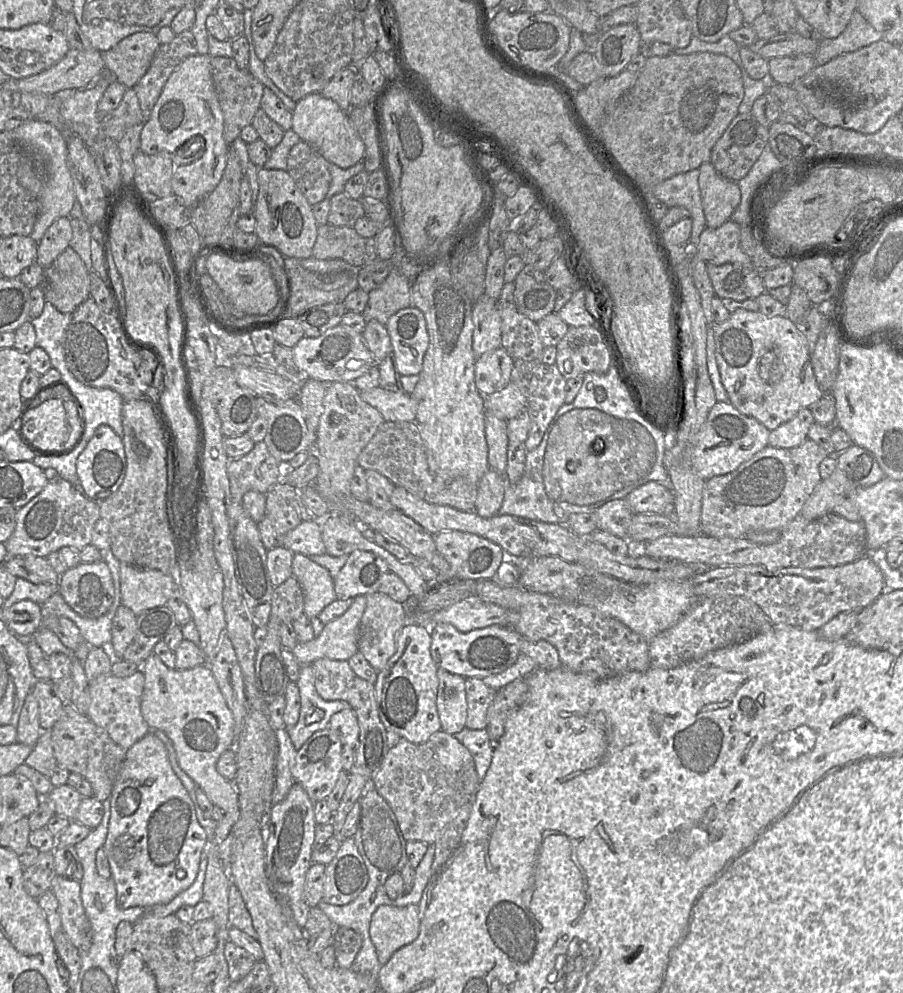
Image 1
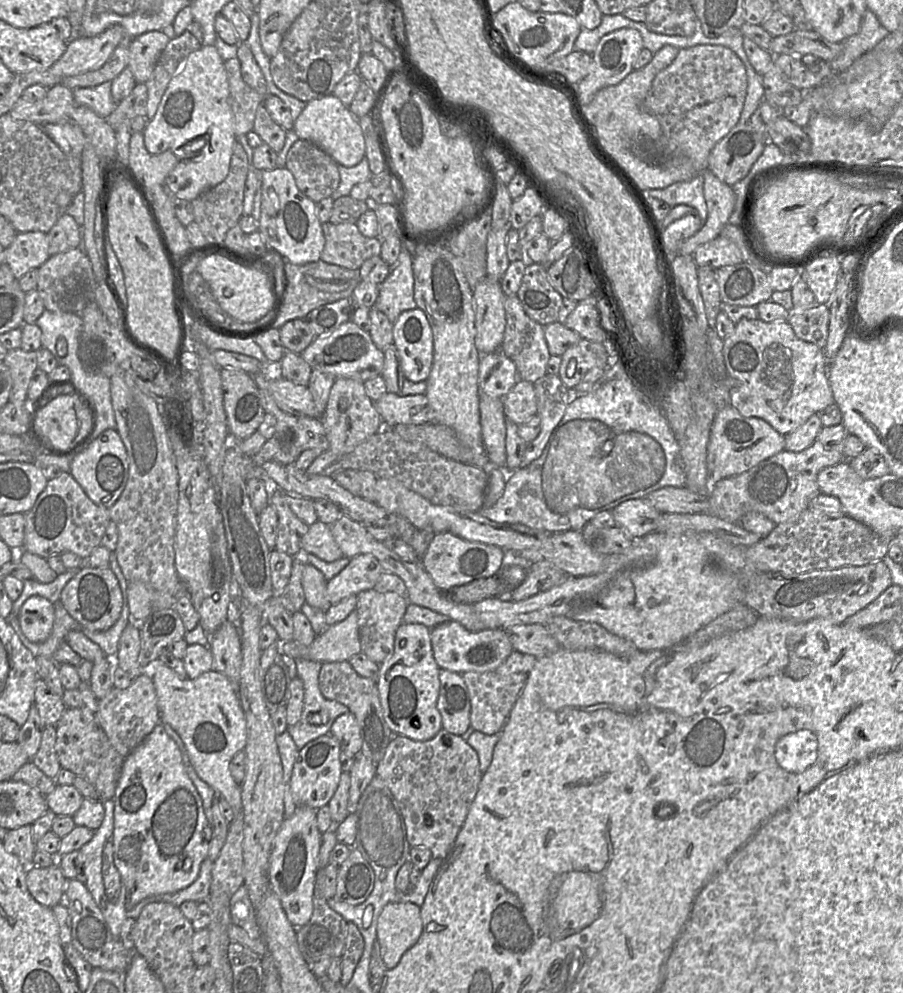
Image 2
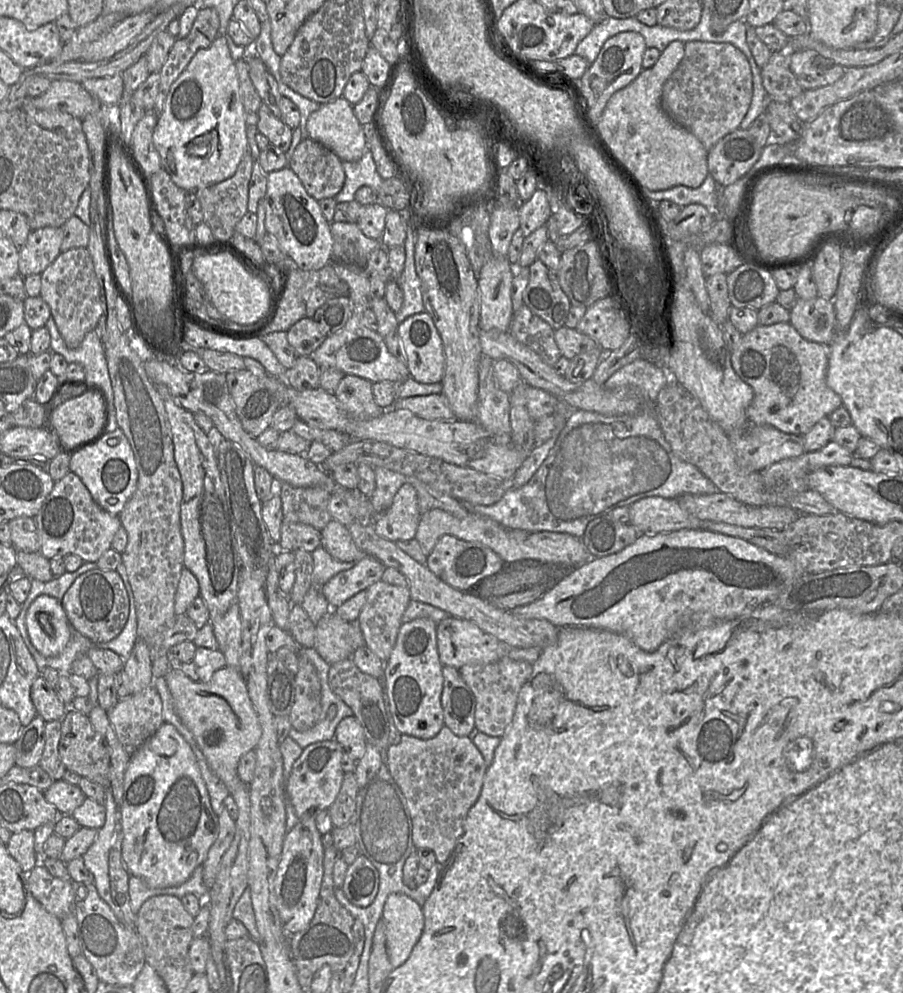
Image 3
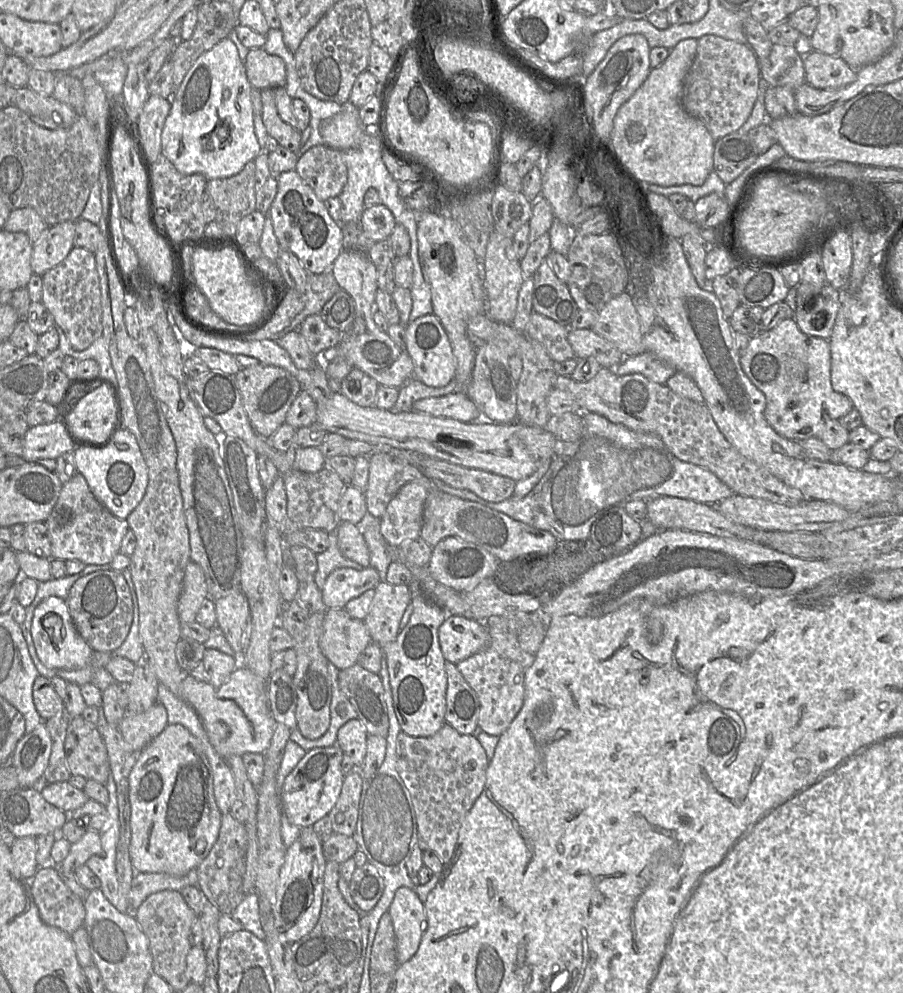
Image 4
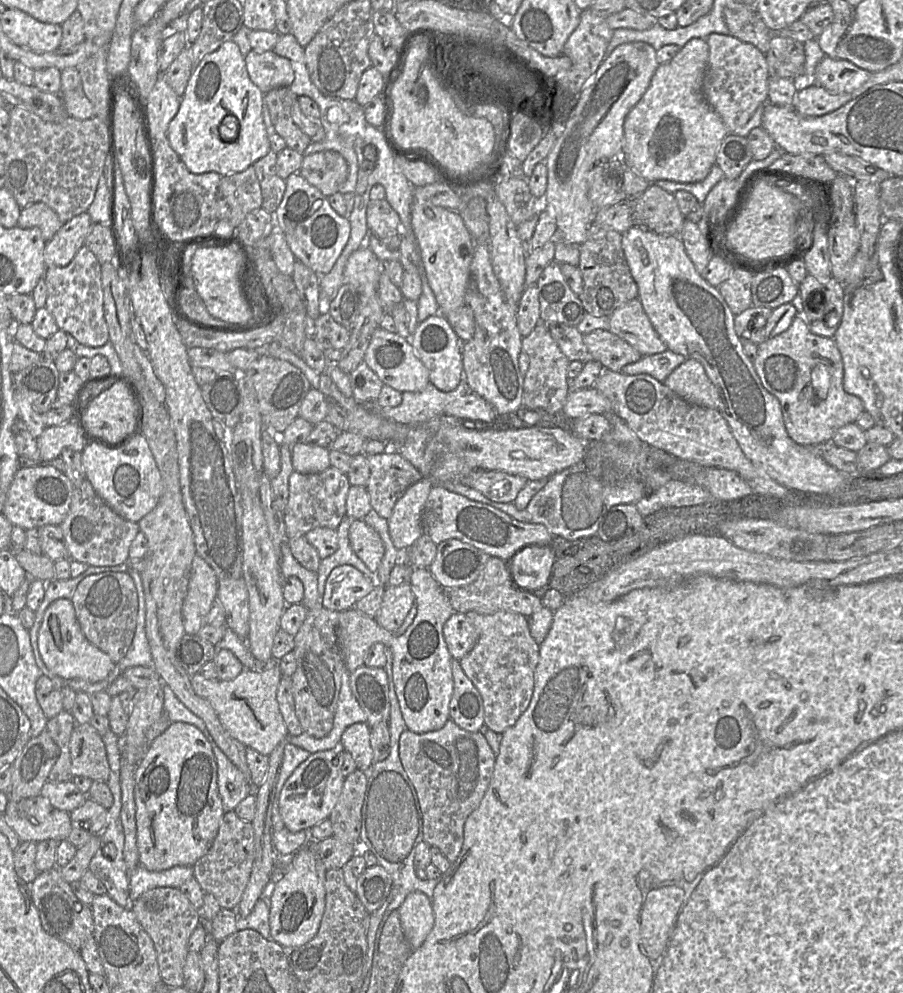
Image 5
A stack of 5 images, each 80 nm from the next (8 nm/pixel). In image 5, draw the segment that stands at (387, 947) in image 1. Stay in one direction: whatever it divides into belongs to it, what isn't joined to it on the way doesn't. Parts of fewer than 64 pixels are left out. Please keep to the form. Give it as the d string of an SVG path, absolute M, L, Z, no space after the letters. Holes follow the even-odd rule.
M421 891L410 892L397 911L404 936L412 950L416 950L433 927L431 900Z

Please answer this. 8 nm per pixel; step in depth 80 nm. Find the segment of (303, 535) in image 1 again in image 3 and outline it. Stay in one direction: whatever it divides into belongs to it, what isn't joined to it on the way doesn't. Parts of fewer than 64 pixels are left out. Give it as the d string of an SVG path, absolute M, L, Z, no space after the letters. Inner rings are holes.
M331 520L321 531L321 547L333 558L343 562L357 562L363 555L354 543L347 526Z

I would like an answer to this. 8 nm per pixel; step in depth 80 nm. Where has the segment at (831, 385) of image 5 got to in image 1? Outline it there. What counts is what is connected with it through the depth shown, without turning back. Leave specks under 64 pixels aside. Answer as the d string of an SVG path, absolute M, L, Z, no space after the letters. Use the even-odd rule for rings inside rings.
M737 309L725 322L714 323L711 326L716 362L730 403L739 412L755 418L770 431L791 420L799 410L808 408L826 395L819 387L813 372L810 360L811 347L788 317L769 317L761 312Z

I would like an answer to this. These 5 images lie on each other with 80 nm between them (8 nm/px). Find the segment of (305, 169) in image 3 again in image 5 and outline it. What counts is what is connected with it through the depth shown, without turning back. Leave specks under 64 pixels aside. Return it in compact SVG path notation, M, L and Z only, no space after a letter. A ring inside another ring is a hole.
M325 150L304 156L299 173L328 197L346 181L348 164L338 152Z

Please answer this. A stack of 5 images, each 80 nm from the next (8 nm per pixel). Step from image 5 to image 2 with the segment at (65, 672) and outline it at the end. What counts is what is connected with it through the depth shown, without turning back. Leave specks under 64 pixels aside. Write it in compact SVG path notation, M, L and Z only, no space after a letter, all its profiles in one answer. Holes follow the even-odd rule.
M41 596L30 597L19 611L20 628L34 643L42 643L49 637L54 619L53 603Z

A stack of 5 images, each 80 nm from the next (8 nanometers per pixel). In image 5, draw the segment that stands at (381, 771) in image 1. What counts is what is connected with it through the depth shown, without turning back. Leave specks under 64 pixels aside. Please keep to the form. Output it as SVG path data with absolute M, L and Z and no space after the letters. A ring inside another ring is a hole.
M449 719L437 731L417 734L406 729L399 739L399 757L418 796L423 817L423 841L438 848L453 863L462 849L465 821L479 806L491 780L496 760L493 750L482 733L466 731Z

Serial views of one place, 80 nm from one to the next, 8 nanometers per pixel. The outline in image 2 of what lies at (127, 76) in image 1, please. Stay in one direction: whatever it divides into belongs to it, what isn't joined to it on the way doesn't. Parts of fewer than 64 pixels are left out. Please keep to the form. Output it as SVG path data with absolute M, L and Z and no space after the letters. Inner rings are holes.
M150 31L136 36L129 44L129 68L137 84L151 76L159 56L171 39L162 31Z

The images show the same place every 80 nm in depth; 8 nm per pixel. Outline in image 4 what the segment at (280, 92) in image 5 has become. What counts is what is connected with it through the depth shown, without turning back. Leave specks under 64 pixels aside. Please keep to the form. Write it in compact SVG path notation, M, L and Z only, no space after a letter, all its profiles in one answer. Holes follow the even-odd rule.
M275 89L261 91L263 107L262 120L267 133L273 137L280 146L297 152L301 146L301 131L285 123L279 116L275 103Z

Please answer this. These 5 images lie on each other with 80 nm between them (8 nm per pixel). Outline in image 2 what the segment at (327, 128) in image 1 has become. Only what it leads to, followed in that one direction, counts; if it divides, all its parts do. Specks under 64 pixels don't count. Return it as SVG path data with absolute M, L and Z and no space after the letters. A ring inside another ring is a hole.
M333 94L307 102L293 129L300 139L315 144L345 167L356 166L366 155L365 139L358 118Z

